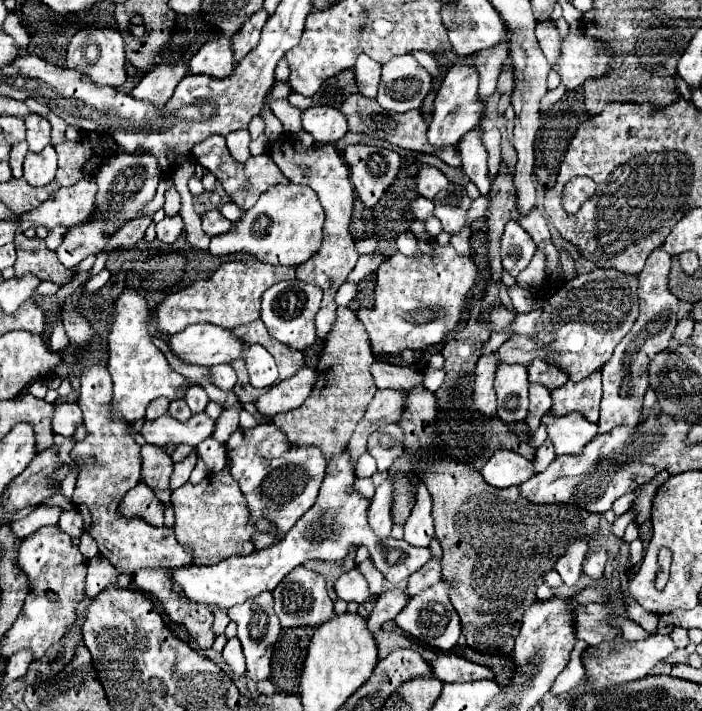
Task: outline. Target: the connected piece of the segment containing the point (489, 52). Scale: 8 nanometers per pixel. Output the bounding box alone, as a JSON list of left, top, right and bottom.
[476,43,508,101]

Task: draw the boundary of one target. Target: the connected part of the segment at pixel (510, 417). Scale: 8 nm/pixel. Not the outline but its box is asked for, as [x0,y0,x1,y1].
[494,365,528,423]

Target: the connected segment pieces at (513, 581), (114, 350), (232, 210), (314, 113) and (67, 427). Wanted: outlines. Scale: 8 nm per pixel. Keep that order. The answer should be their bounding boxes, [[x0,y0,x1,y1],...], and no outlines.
[[398,385,600,655],[108,289,186,423],[218,203,242,221],[302,107,348,143],[52,403,82,437]]

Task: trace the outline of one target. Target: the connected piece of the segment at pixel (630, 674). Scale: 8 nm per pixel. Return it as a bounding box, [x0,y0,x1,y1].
[582,635,676,693]

